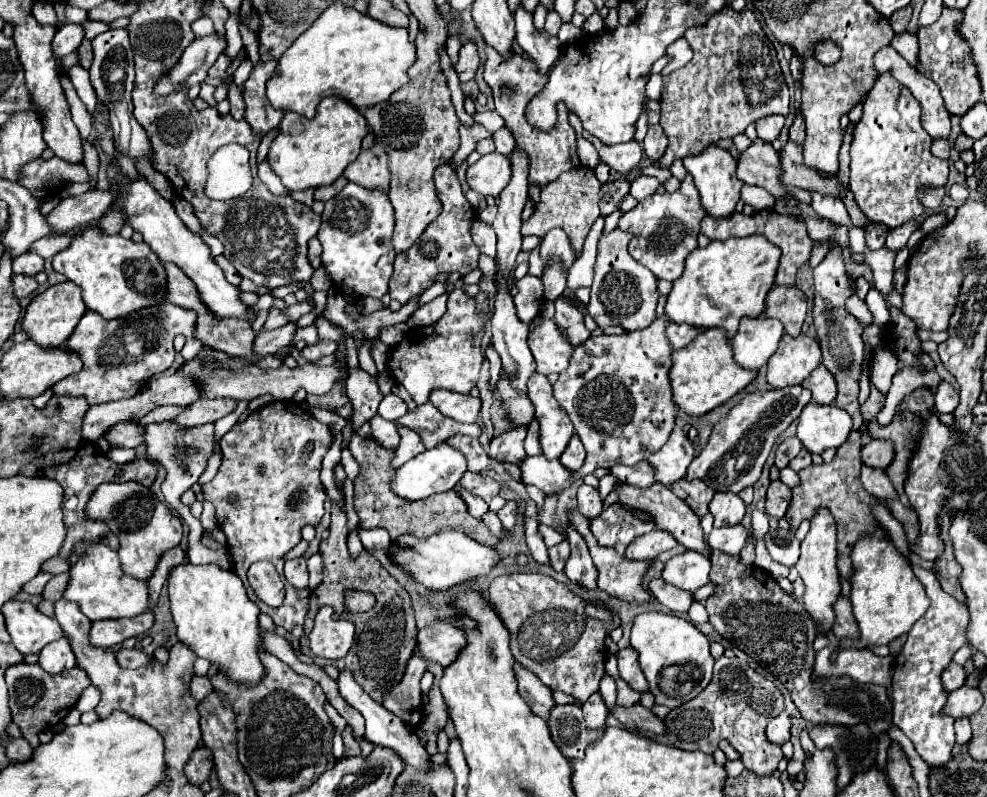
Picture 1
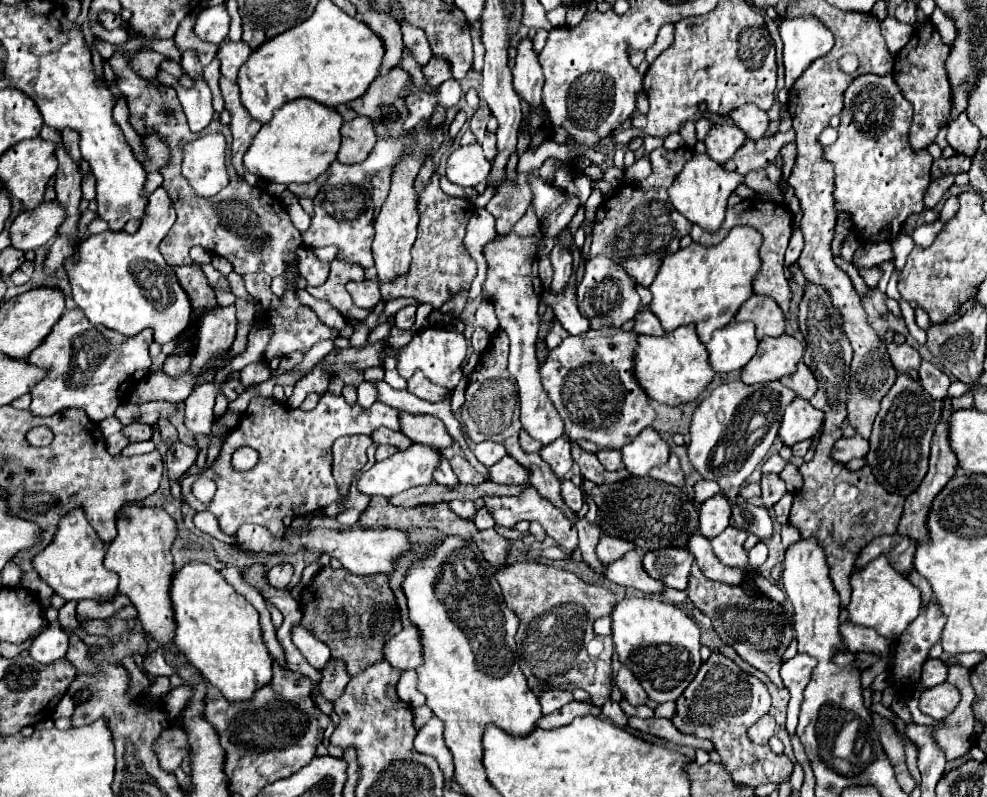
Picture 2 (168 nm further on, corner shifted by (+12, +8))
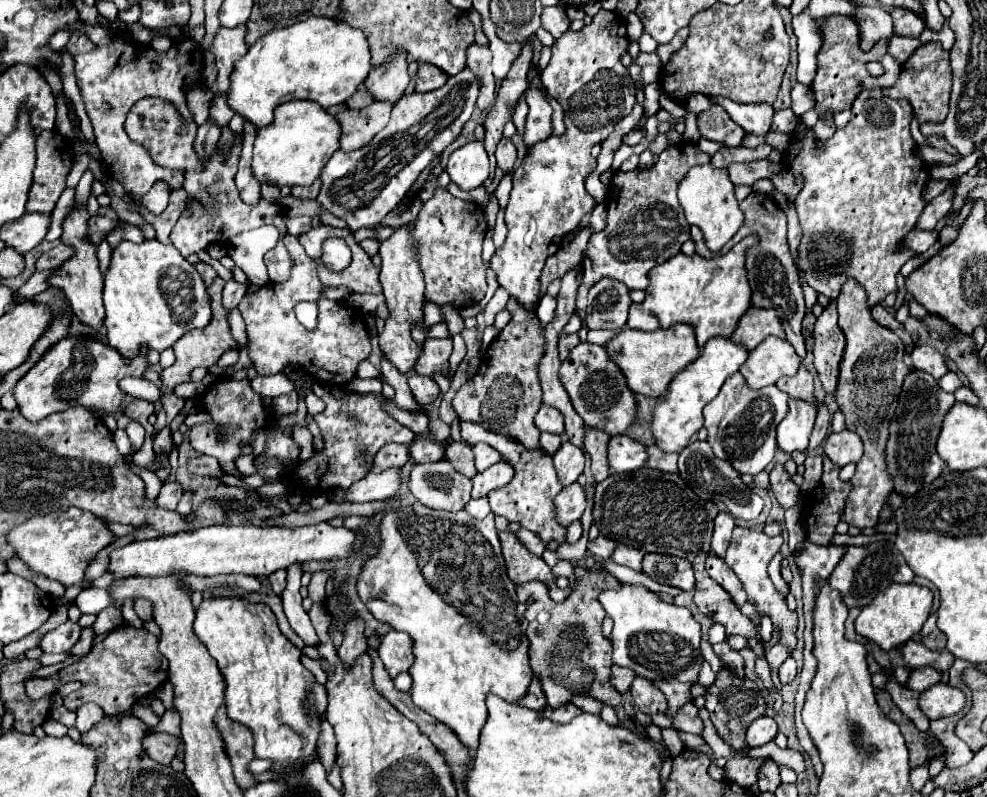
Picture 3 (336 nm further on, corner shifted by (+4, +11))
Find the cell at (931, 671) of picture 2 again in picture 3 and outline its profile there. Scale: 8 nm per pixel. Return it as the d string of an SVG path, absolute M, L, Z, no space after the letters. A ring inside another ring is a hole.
M930 665L926 667L920 667L920 669L914 669L908 677L908 689L914 689L918 693L930 689L932 685L936 685L938 681L942 679L942 673Z

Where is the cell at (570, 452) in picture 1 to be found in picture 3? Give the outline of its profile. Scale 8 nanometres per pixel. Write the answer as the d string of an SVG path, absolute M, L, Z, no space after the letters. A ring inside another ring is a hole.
M566 437L562 441L562 447L552 455L552 461L562 485L574 483L584 471L584 451L576 449L576 445L572 445Z

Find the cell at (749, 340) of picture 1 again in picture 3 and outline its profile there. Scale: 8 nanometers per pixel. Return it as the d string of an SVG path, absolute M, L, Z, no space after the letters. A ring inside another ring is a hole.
M714 337L712 341L708 341L708 345L704 345L700 359L696 359L694 363L688 365L686 371L680 371L676 375L674 383L664 395L664 401L656 407L654 419L652 419L652 433L658 439L658 445L662 451L680 453L686 447L688 439L694 433L698 433L700 427L704 425L704 417L702 417L704 405L712 401L718 395L724 381L732 373L736 373L742 363L746 363L748 353L750 351L742 343L734 343L728 337Z

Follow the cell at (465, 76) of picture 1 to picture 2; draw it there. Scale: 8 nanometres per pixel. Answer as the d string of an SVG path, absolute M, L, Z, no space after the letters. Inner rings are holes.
M432 58L426 66L422 66L422 74L426 78L426 84L432 88L438 88L442 82L446 82L452 76L450 64L440 58Z

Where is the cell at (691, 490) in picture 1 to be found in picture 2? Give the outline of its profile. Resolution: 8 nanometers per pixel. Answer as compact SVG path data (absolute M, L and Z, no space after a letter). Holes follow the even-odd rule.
M670 454L670 458L668 458L666 464L652 468L650 476L656 478L656 480L662 480L662 482L668 482L668 484L674 484L674 486L682 486L682 482L684 482L684 474L682 474L680 464L678 464L678 458L676 458L674 454Z

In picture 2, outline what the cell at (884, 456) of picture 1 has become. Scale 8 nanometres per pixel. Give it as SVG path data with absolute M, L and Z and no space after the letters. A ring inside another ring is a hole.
M862 436L840 438L832 448L832 460L838 460L838 464L846 464L852 458L864 458L868 454L868 448L870 444Z

